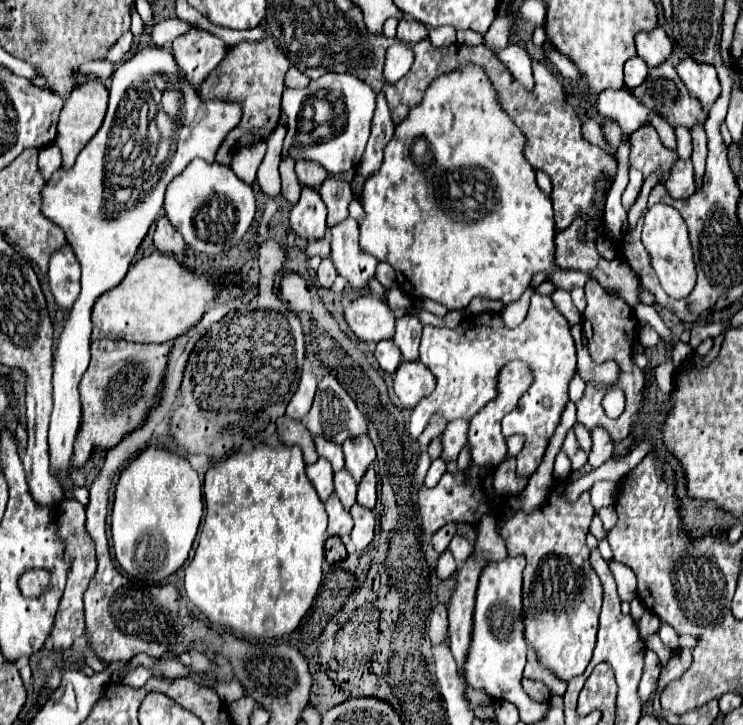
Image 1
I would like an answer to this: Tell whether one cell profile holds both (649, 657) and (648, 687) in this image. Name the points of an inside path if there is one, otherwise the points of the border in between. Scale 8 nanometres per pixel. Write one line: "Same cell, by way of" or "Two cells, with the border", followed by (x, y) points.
Same cell, by way of (649, 672)

